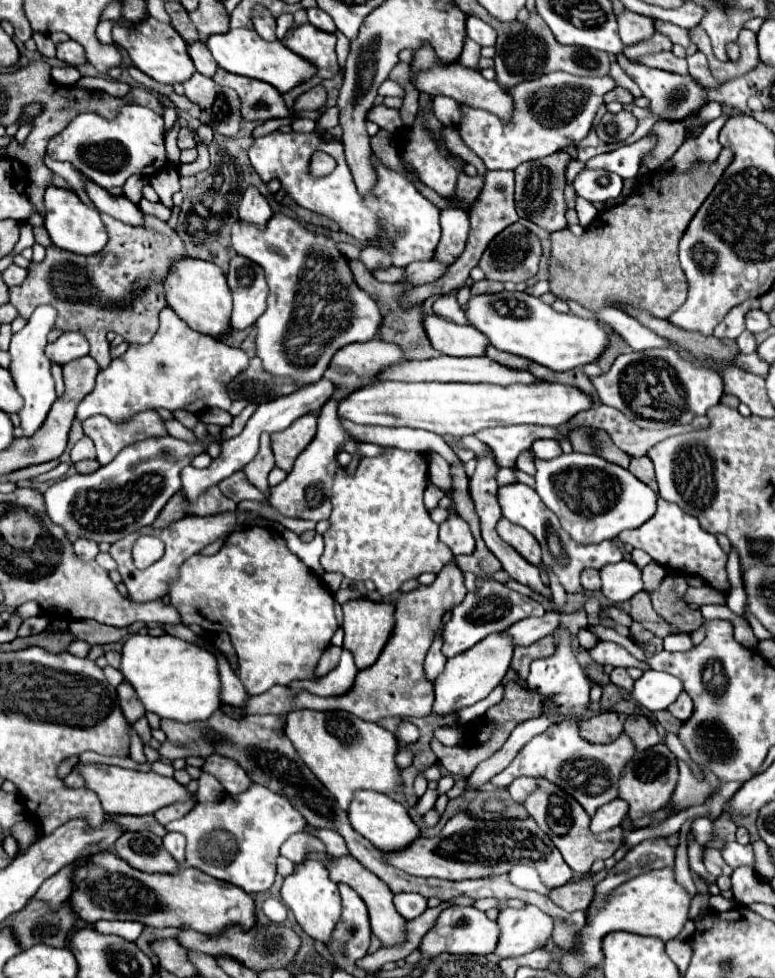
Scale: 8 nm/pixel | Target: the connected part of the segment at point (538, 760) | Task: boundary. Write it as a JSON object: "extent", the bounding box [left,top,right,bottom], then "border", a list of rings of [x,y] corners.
{"extent":[490,718,636,816],"border":[[[564,718],[554,726],[550,726],[546,732],[534,736],[518,752],[518,756],[510,762],[510,766],[500,774],[496,774],[490,782],[506,788],[514,778],[520,776],[546,778],[548,782],[554,782],[570,796],[574,796],[582,804],[582,808],[592,816],[598,806],[618,796],[618,778],[622,774],[622,766],[626,766],[626,762],[634,758],[634,754],[636,754],[636,746],[634,742],[630,742],[630,738],[626,738],[624,732],[620,734],[620,738],[616,738],[606,746],[594,746],[592,742],[586,742],[580,736],[578,720]]]}

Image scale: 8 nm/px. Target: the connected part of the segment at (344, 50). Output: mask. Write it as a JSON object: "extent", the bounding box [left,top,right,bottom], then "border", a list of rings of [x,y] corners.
{"extent":[336,31,350,67],"border":[[[336,31],[337,43],[336,43],[336,53],[338,63],[341,67],[345,66],[347,56],[350,51],[350,41],[340,32]]]}

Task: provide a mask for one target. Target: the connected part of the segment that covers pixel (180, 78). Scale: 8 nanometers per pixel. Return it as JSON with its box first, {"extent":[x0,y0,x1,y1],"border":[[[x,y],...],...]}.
{"extent":[112,16,196,86],"border":[[[152,16],[138,22],[138,24],[132,24],[128,28],[114,26],[112,36],[114,36],[114,42],[118,46],[128,50],[134,66],[138,70],[142,70],[146,76],[154,78],[156,82],[170,84],[170,86],[184,84],[196,72],[196,68],[192,64],[192,58],[188,54],[188,44],[180,38],[180,34],[176,34],[176,30],[170,24],[162,24],[162,22],[154,20]]]}

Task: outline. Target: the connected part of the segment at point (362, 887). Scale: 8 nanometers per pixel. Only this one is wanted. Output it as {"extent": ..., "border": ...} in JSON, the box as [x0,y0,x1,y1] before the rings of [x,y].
{"extent":[326,856,406,946],"border":[[[350,856],[334,858],[334,860],[326,862],[326,866],[328,866],[330,878],[334,882],[346,882],[364,900],[364,904],[368,906],[368,914],[370,914],[372,934],[382,942],[382,946],[398,946],[406,940],[406,920],[394,908],[392,890],[386,890],[386,886],[382,886],[382,882],[378,882],[378,878],[374,878],[374,874],[370,874],[370,870],[366,870],[364,866],[358,866],[358,862],[354,862],[354,858],[350,858]]]}

